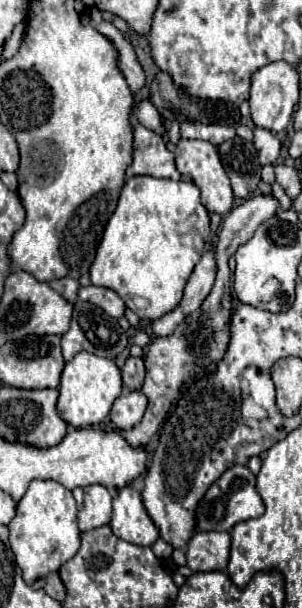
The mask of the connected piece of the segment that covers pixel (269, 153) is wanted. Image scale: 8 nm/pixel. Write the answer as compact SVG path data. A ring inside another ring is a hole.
M255 128L255 140L253 140L257 154L259 154L259 162L261 164L273 164L279 158L279 150L281 150L281 142L279 138L263 128Z

